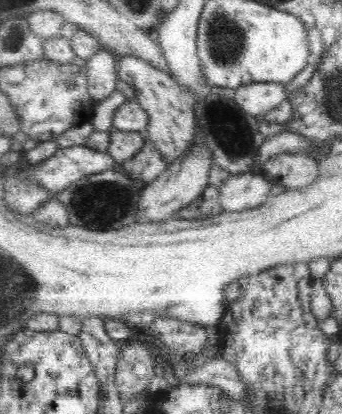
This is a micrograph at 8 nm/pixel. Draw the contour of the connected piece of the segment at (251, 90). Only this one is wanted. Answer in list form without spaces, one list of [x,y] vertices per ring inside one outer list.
[[[256,82],[243,85],[231,92],[243,112],[256,117],[279,108],[290,98],[286,85],[277,82]]]

